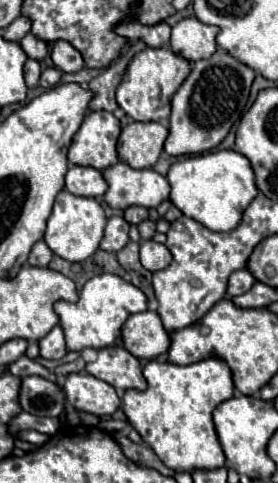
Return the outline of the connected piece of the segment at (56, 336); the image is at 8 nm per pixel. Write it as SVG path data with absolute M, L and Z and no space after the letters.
M54 326L44 338L38 340L40 356L46 360L60 360L66 356L66 344L64 344L64 334L60 326Z

